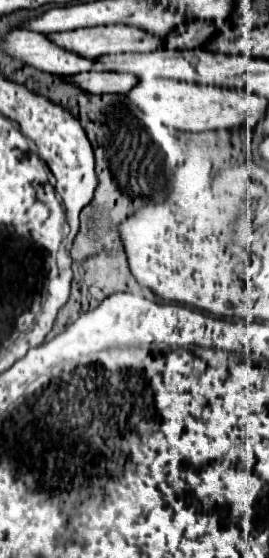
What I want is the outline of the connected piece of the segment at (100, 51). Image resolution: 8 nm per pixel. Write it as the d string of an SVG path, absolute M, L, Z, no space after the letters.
M94 26L82 30L70 30L62 34L48 34L48 40L56 46L78 54L82 58L94 60L104 54L120 52L152 52L160 48L162 38L146 34L130 26Z

